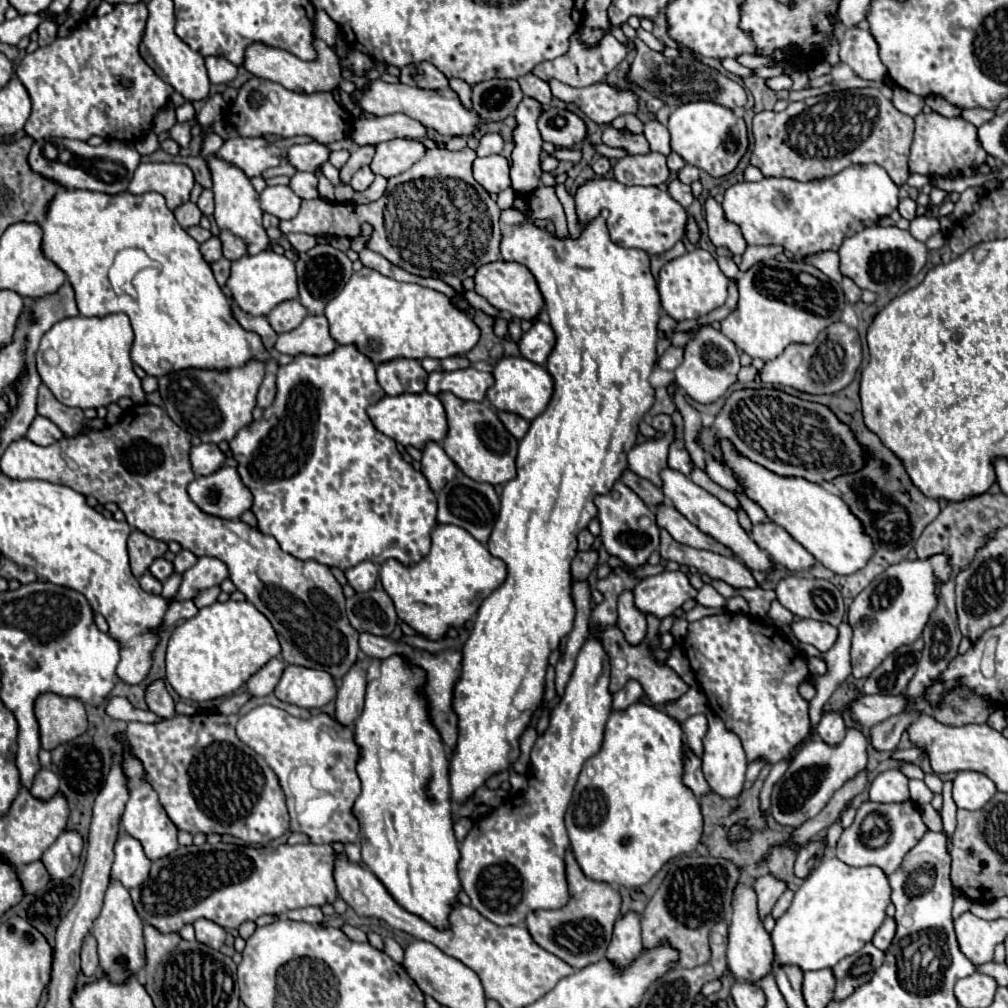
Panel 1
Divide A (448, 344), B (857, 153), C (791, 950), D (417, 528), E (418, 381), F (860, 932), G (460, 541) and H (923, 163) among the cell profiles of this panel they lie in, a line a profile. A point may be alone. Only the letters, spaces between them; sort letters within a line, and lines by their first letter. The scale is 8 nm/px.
A
B
C F
D
E
G
H

